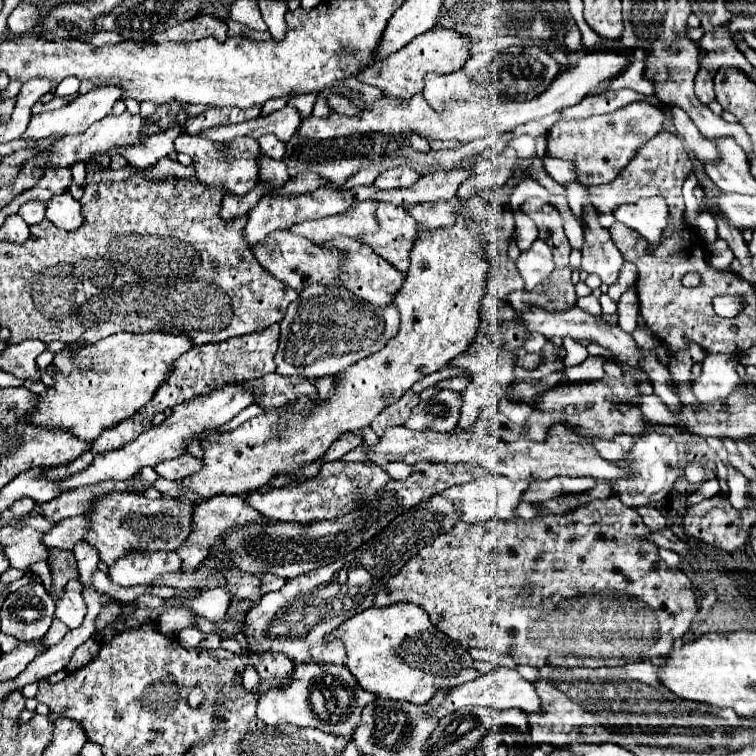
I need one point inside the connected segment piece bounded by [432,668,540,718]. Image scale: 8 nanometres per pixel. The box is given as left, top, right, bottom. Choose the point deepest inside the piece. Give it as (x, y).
(502, 688)

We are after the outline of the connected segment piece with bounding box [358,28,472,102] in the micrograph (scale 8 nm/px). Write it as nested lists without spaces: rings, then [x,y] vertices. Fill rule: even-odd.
[[[436,28],[436,30],[430,30],[428,34],[420,34],[408,46],[390,54],[386,60],[368,66],[364,72],[358,74],[358,80],[362,84],[380,88],[384,92],[384,96],[388,96],[388,98],[398,98],[402,102],[408,102],[416,92],[422,90],[426,72],[450,74],[450,72],[460,70],[470,56],[470,52],[468,52],[470,46],[472,46],[472,42],[468,38],[456,34],[454,30]]]

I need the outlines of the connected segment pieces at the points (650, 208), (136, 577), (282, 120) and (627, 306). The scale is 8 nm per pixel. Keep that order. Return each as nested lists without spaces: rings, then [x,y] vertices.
[[[642,198],[636,204],[616,206],[618,222],[628,224],[648,242],[658,246],[662,230],[668,226],[668,206],[664,198]]]
[[[132,550],[116,560],[114,566],[108,568],[108,578],[116,586],[136,586],[136,584],[150,584],[158,576],[166,572],[178,572],[180,570],[180,558],[174,552],[150,552],[150,550]]]
[[[288,104],[286,108],[276,110],[268,116],[260,116],[256,120],[248,120],[248,122],[242,122],[242,124],[210,128],[210,130],[204,130],[204,134],[200,134],[200,136],[224,142],[224,140],[232,140],[236,136],[260,138],[264,134],[276,134],[282,142],[288,142],[290,136],[296,132],[300,120],[302,120],[302,116],[300,116],[298,108]]]
[[[634,286],[630,288],[630,290],[626,290],[624,294],[622,294],[622,298],[620,298],[620,304],[618,304],[618,326],[624,330],[624,332],[634,332],[634,328],[638,326],[636,324],[636,312],[638,312],[638,308],[636,308],[636,304],[634,302],[638,302],[638,298],[636,298],[636,290],[634,290]]]

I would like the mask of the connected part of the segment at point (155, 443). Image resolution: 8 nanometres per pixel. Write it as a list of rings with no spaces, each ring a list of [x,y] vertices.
[[[228,382],[208,394],[190,398],[188,402],[176,406],[172,410],[172,416],[168,416],[162,426],[150,428],[148,432],[140,434],[134,442],[130,442],[128,446],[124,446],[120,450],[112,450],[108,454],[96,456],[86,470],[62,480],[60,492],[92,486],[92,484],[98,484],[104,480],[126,480],[126,478],[132,478],[134,474],[138,474],[138,470],[142,470],[144,466],[156,466],[158,462],[172,460],[184,452],[188,436],[198,436],[200,432],[204,432],[208,428],[218,428],[218,426],[230,422],[240,410],[244,410],[246,406],[250,406],[254,402],[256,402],[256,394],[252,394],[252,390],[246,390],[244,382]]]

